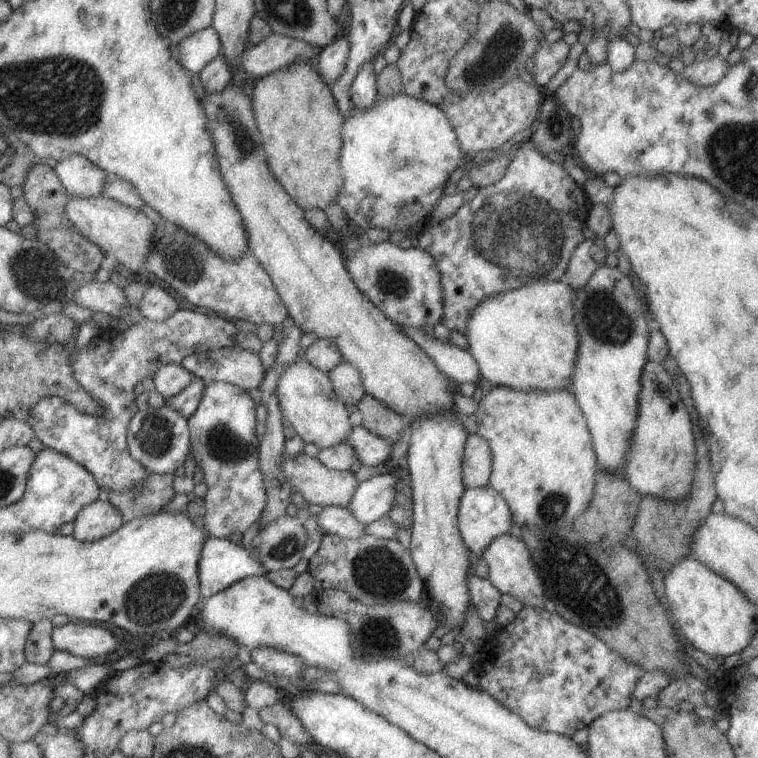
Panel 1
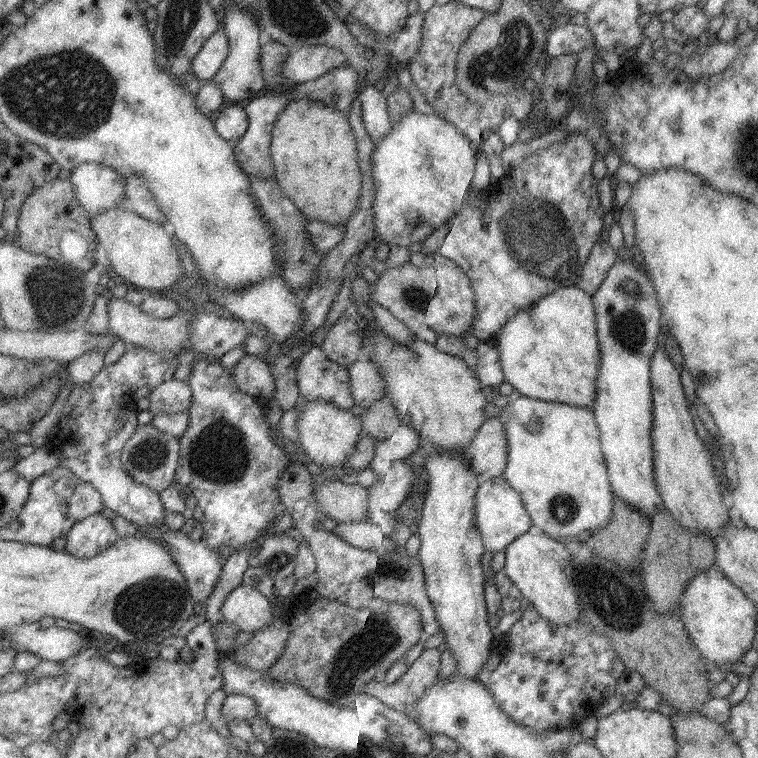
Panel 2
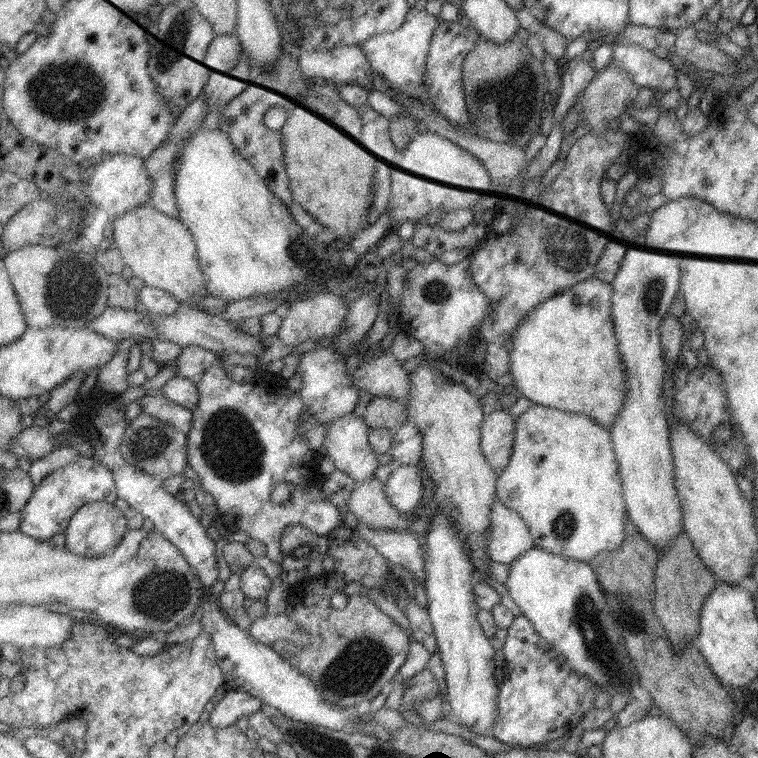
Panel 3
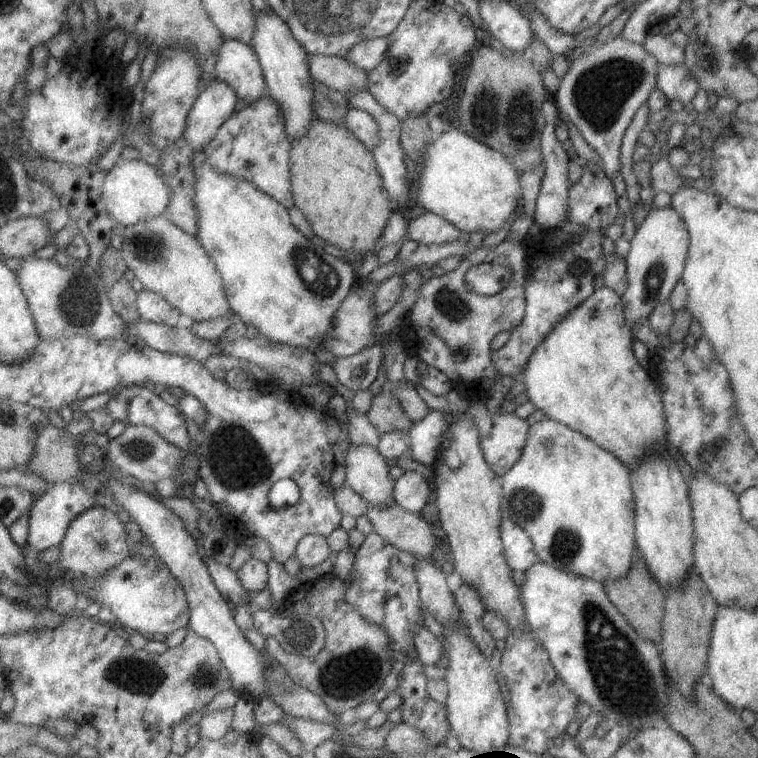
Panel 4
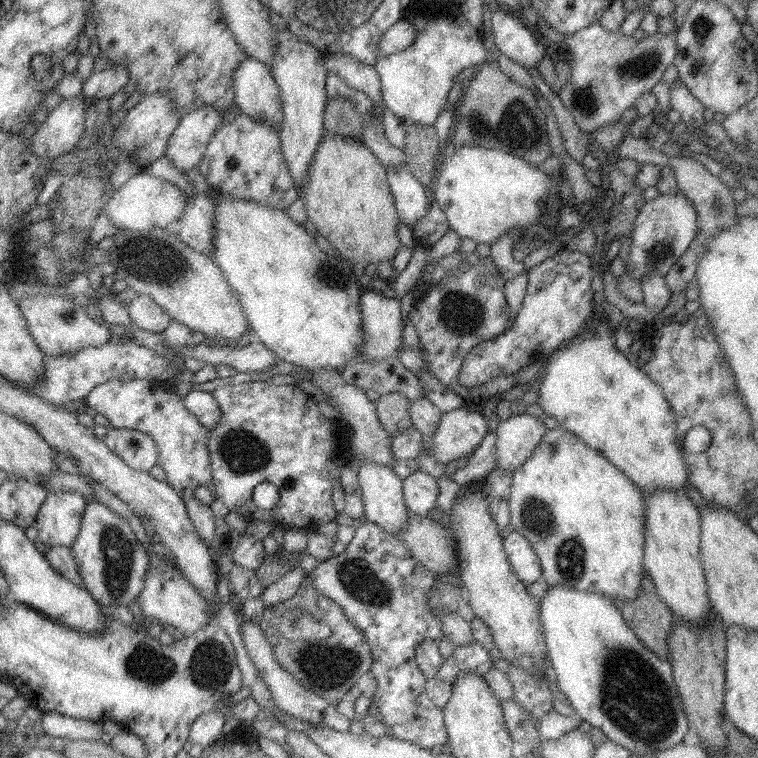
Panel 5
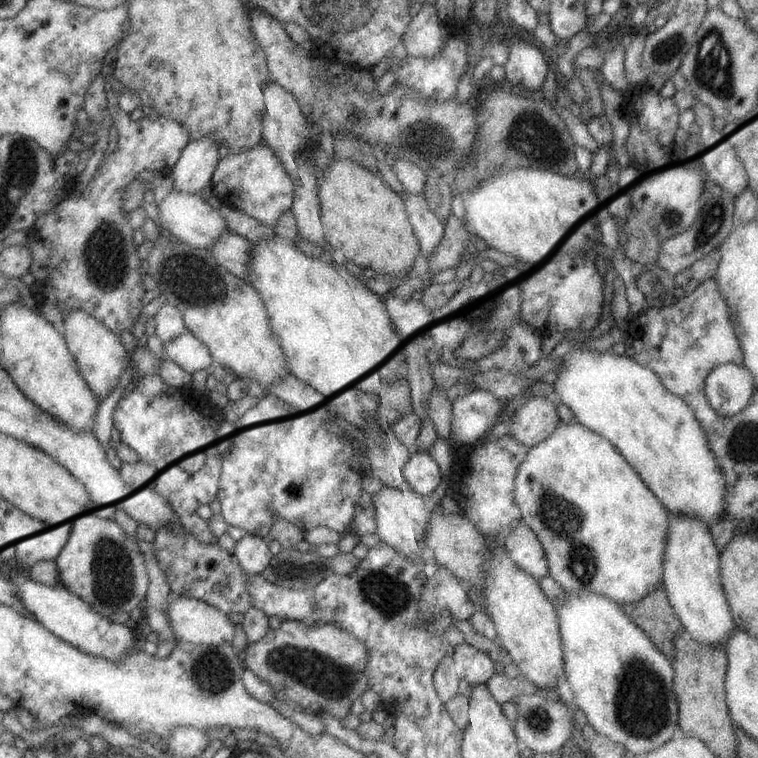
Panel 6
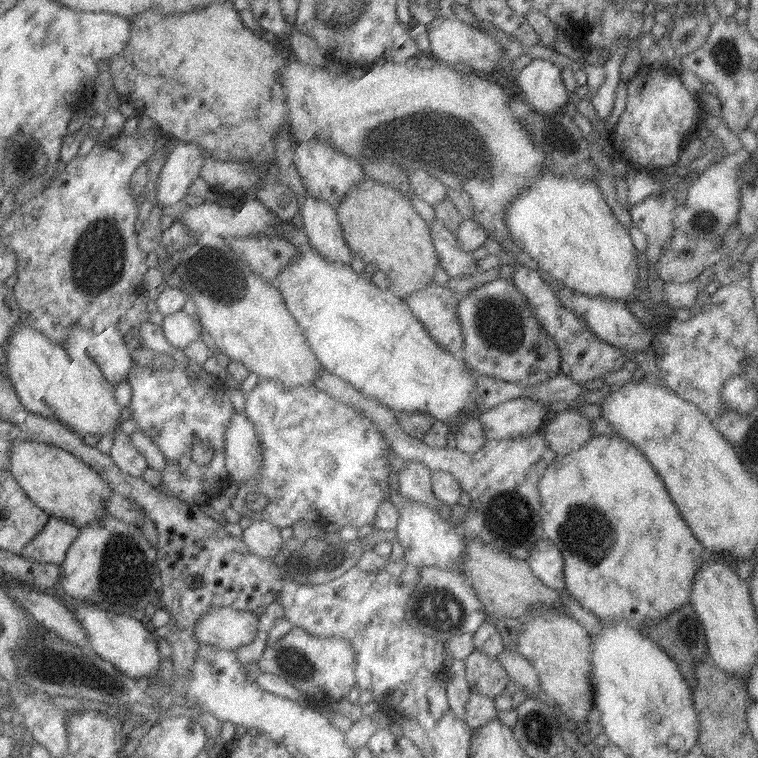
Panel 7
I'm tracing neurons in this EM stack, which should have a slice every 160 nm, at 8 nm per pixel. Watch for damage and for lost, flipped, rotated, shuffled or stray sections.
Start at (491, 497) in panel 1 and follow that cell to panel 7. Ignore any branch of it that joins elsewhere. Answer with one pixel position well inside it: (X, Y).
(545, 561)

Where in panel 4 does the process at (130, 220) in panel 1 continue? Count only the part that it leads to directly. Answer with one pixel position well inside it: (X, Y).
(166, 260)

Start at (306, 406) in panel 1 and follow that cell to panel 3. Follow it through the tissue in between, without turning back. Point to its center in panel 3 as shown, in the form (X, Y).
(347, 438)

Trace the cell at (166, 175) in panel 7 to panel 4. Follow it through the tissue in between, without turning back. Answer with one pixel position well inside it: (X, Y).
(216, 104)

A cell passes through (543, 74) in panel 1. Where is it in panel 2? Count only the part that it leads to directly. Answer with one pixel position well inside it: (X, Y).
(570, 39)

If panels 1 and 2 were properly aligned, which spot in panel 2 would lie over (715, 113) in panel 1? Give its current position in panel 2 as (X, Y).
(711, 95)

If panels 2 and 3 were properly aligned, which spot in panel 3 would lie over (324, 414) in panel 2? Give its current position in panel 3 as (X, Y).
(327, 404)

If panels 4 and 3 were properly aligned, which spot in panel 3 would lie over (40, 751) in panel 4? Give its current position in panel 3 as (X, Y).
(41, 749)

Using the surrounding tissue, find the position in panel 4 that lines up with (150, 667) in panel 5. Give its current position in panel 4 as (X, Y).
(139, 669)

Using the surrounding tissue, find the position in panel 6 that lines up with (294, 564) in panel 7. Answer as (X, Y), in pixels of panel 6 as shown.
(286, 570)

